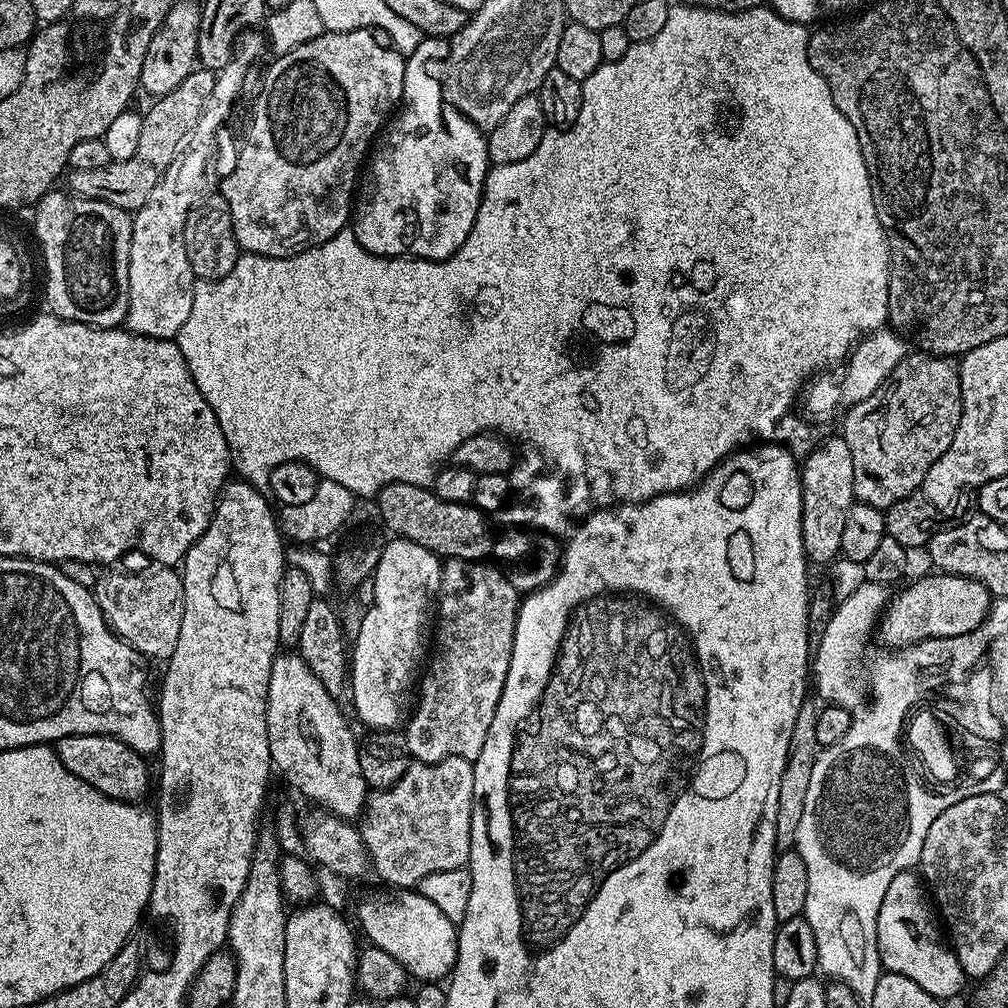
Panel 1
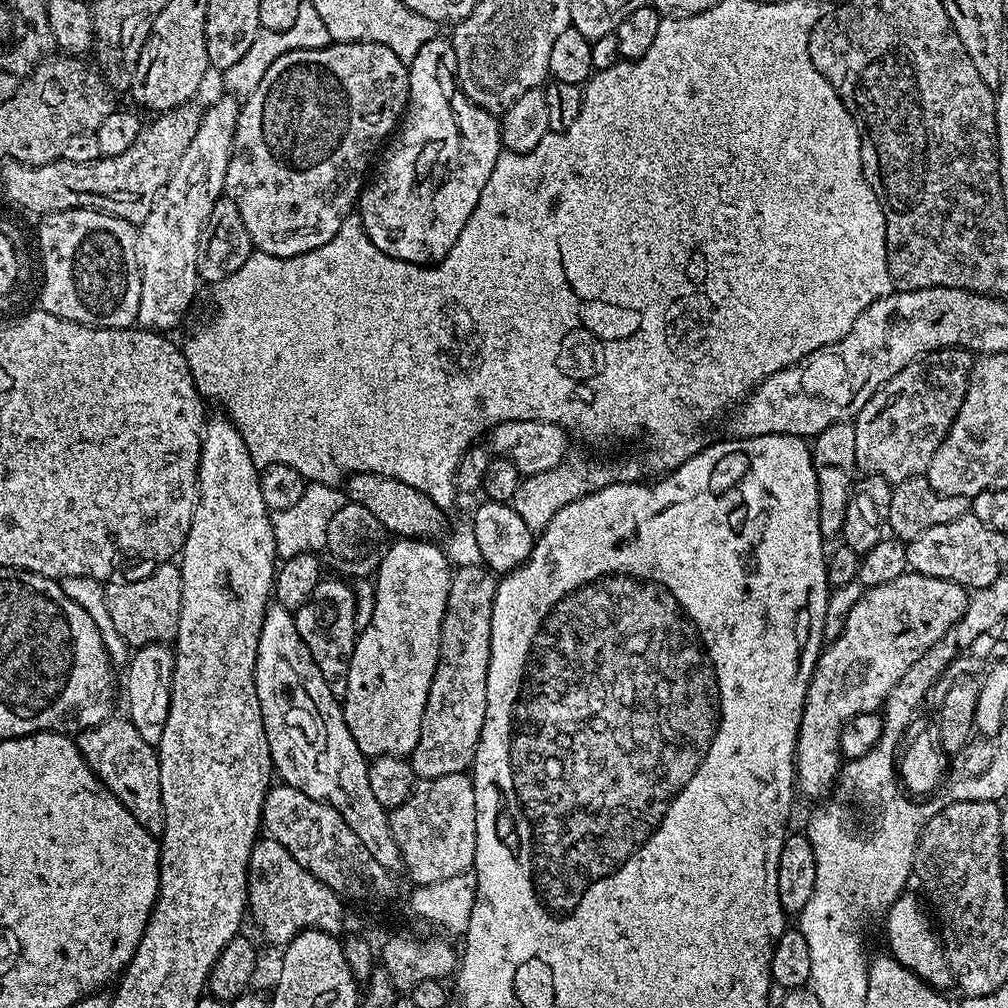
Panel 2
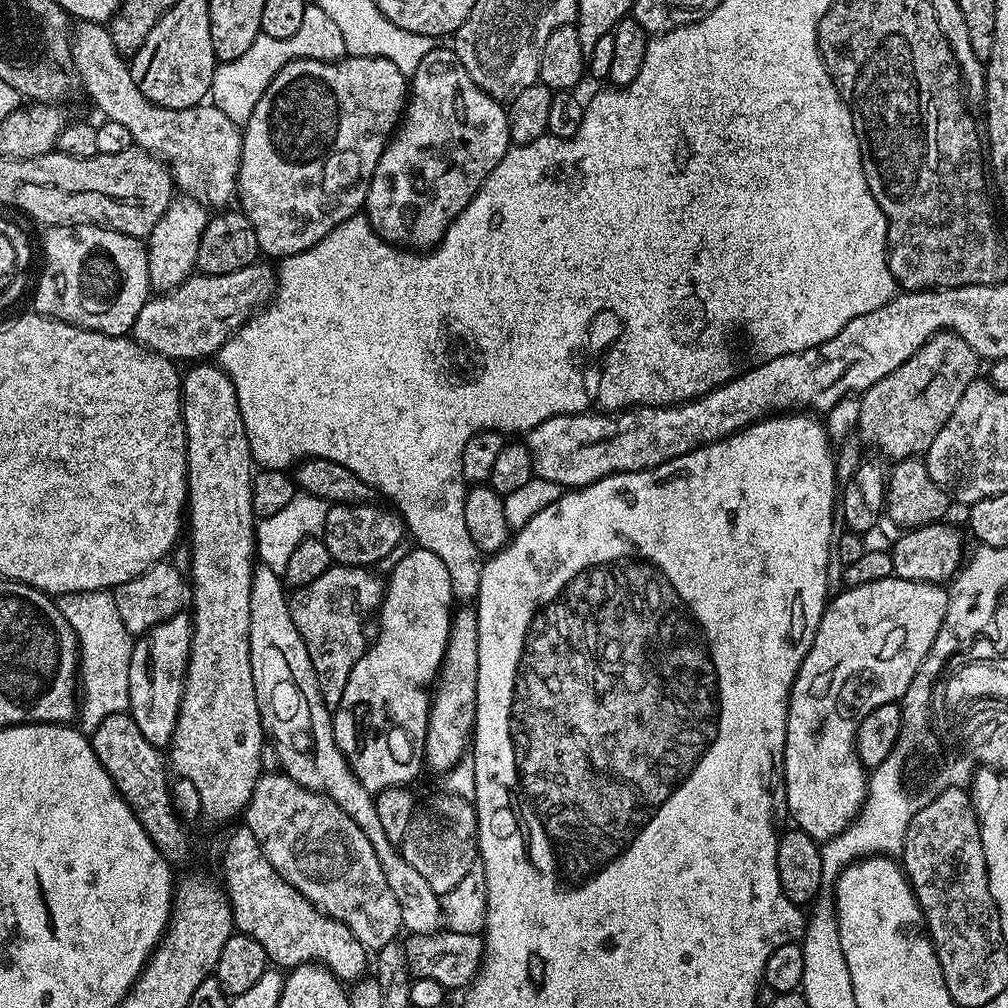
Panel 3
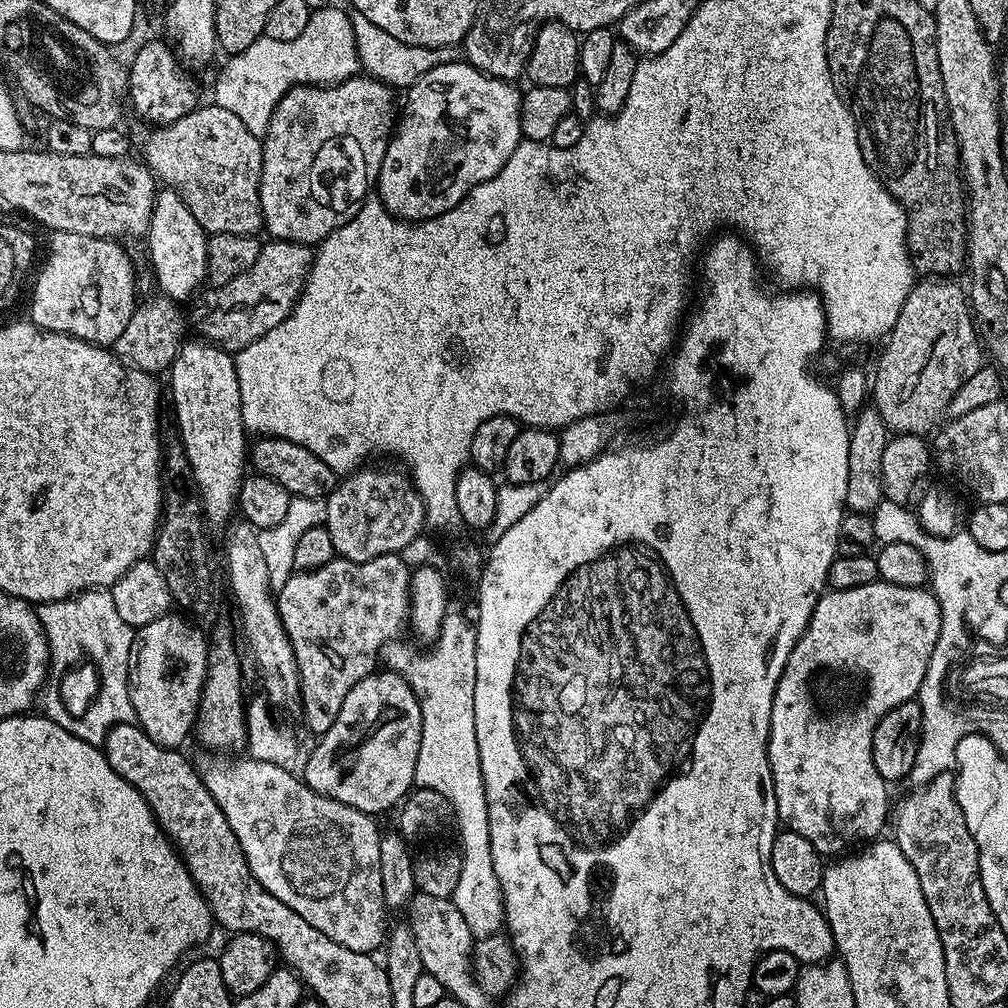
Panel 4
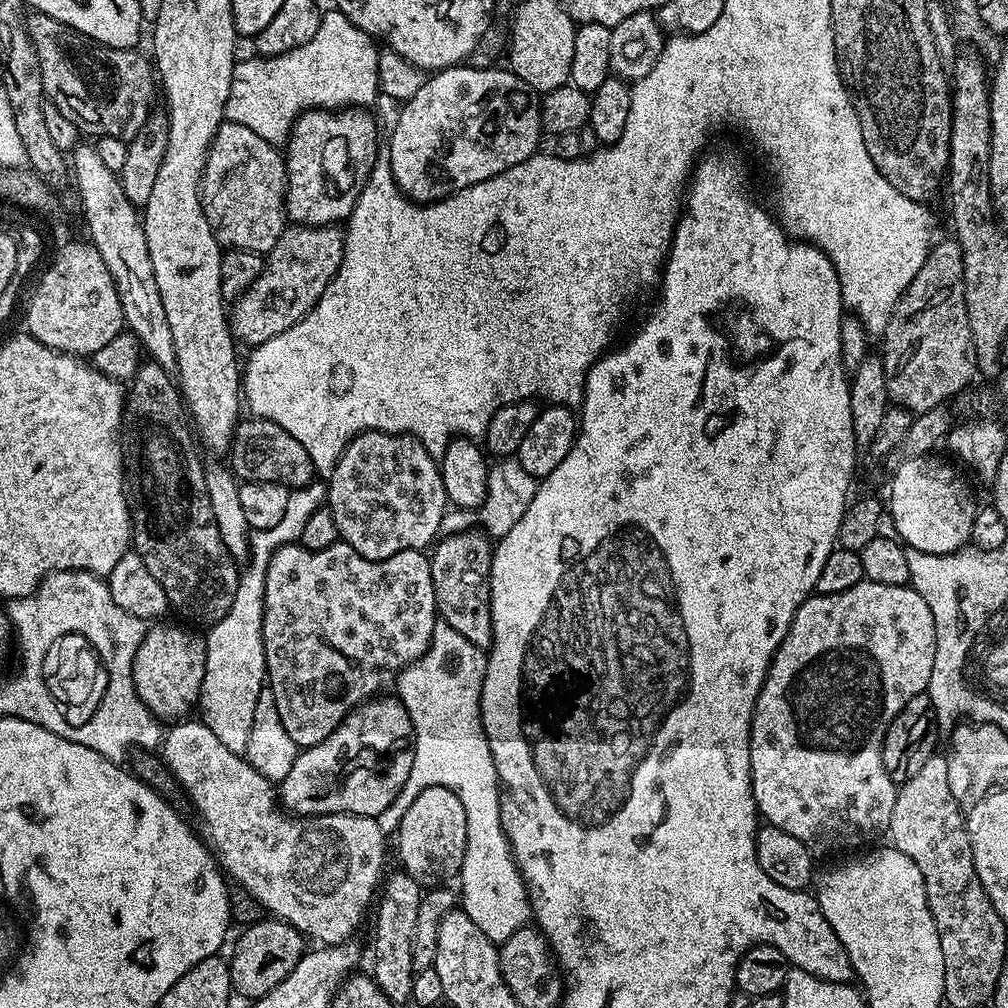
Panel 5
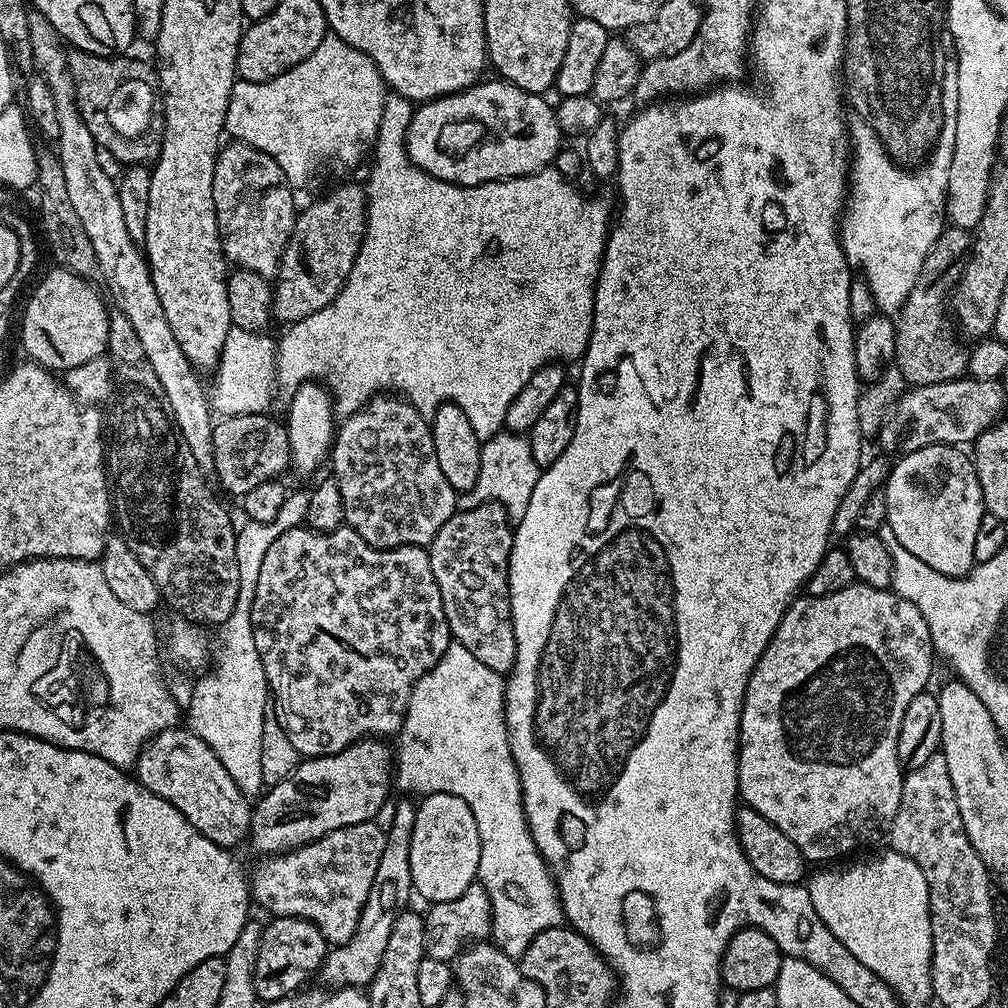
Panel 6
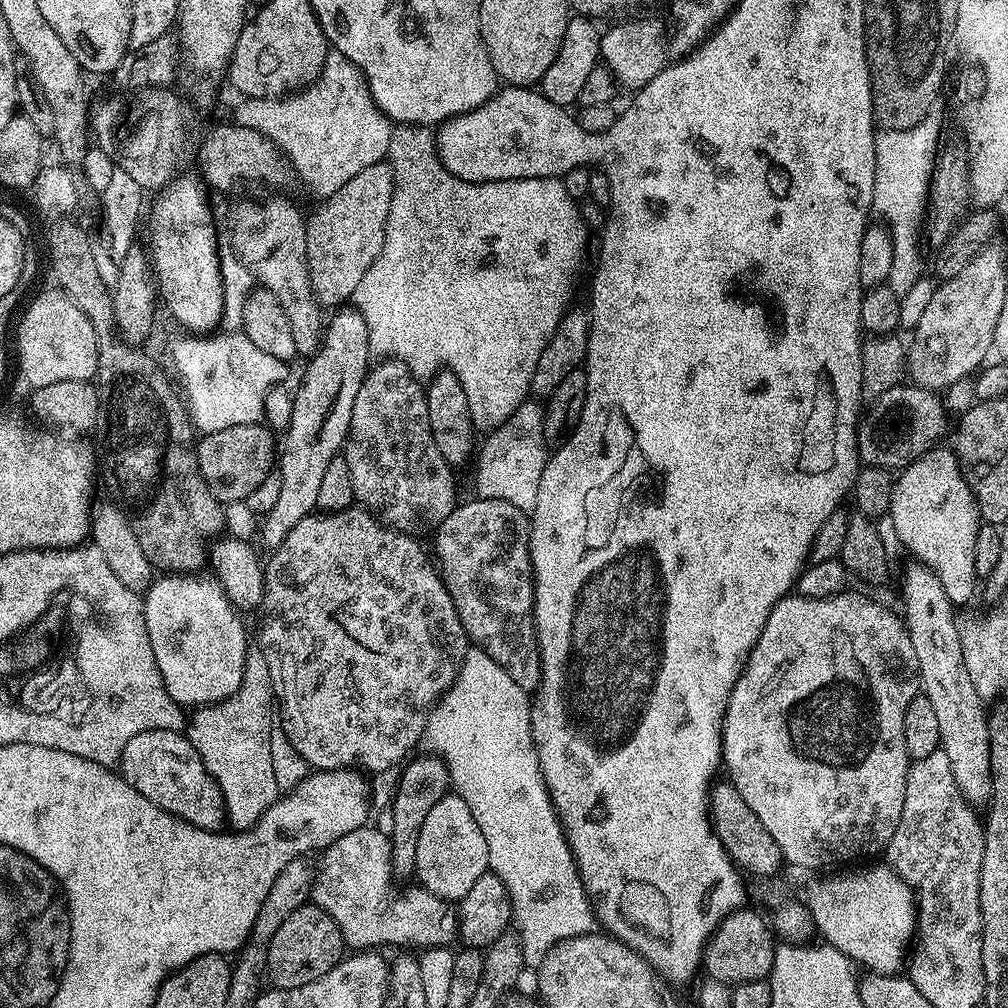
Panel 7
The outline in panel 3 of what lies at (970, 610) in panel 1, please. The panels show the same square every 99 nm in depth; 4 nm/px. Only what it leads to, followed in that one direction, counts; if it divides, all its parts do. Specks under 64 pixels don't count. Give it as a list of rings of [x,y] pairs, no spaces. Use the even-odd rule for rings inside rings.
[[[891,575],[882,578],[878,582],[866,582],[862,586],[854,586],[853,588],[845,587],[843,590],[837,591],[829,599],[822,618],[818,622],[818,630],[814,634],[814,642],[810,646],[806,658],[802,658],[802,666],[794,678],[794,686],[788,696],[788,721],[786,722],[786,742],[784,743],[784,785],[786,786],[788,816],[790,820],[796,823],[793,825],[799,831],[806,833],[811,840],[817,842],[833,840],[833,838],[845,832],[854,823],[856,815],[863,808],[864,800],[868,797],[869,773],[856,753],[856,731],[858,726],[862,722],[862,718],[866,718],[866,714],[870,714],[870,710],[878,710],[878,706],[883,704],[895,704],[903,701],[910,682],[914,682],[914,674],[918,674],[918,666],[922,666],[922,658],[926,658],[934,638],[938,638],[938,630],[946,618],[946,606],[948,605],[949,595],[949,589],[939,584],[910,582]]]

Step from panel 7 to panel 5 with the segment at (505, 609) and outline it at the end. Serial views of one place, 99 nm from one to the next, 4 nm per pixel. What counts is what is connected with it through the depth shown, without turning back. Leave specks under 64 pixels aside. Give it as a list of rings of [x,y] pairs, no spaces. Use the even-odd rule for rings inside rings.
[[[475,526],[462,533],[443,537],[430,552],[439,619],[454,626],[462,638],[482,650],[492,643],[492,603],[488,575],[492,572],[493,551],[494,544],[487,532]]]

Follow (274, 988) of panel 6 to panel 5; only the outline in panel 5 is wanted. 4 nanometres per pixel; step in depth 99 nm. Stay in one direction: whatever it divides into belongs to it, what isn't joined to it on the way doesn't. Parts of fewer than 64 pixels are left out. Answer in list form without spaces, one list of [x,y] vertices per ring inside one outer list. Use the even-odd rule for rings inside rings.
[[[267,918],[252,924],[236,940],[236,949],[230,955],[230,978],[232,991],[237,997],[248,996],[249,1001],[258,999],[262,994],[270,994],[278,982],[282,982],[298,966],[306,951],[304,933],[279,918]]]

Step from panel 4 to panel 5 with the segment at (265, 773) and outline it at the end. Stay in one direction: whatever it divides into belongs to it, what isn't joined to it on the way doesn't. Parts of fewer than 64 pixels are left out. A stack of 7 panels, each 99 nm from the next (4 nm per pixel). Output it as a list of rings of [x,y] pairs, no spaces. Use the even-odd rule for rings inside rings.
[[[188,718],[183,722],[176,722],[171,725],[172,728],[167,729],[166,735],[162,740],[162,759],[165,768],[168,769],[171,779],[177,780],[178,783],[184,787],[186,795],[192,799],[192,804],[196,807],[198,815],[204,819],[204,828],[208,831],[207,839],[210,841],[211,851],[214,853],[221,869],[229,877],[235,879],[242,874],[244,868],[262,868],[265,870],[288,870],[290,872],[296,872],[296,880],[304,880],[304,872],[312,872],[312,868],[320,868],[320,864],[328,864],[328,860],[336,860],[336,856],[344,856],[344,860],[364,860],[364,856],[386,856],[386,846],[384,846],[384,832],[380,829],[381,821],[375,816],[362,816],[362,815],[350,815],[347,812],[339,812],[338,814],[322,815],[322,816],[306,816],[306,817],[293,817],[280,811],[278,805],[278,792],[274,787],[272,781],[267,780],[263,774],[259,773],[250,763],[245,760],[243,755],[236,753],[232,750],[226,750],[225,744],[223,744],[217,736],[214,734],[214,730],[210,730],[210,726],[206,726],[203,720],[199,718]]]

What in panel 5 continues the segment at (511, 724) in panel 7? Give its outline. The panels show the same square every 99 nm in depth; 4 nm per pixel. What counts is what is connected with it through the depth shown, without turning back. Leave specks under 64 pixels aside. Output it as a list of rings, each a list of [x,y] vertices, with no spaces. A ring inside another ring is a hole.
[[[437,622],[434,626],[432,641],[427,650],[413,664],[407,664],[405,668],[400,669],[400,674],[397,676],[394,685],[394,692],[400,703],[406,706],[406,710],[412,719],[414,743],[412,744],[410,778],[406,778],[406,782],[400,791],[399,799],[407,802],[418,798],[418,794],[422,794],[422,790],[426,790],[430,786],[446,786],[446,790],[454,790],[454,794],[458,794],[458,802],[462,802],[462,810],[466,810],[466,854],[464,855],[464,864],[460,867],[458,873],[458,881],[460,880],[458,896],[462,901],[462,911],[468,915],[470,922],[474,922],[474,926],[478,926],[478,930],[482,930],[482,934],[486,934],[486,938],[490,938],[493,944],[499,946],[510,938],[510,934],[514,934],[519,928],[525,927],[529,923],[532,916],[532,906],[530,903],[530,893],[525,885],[523,876],[520,875],[519,868],[516,866],[516,859],[512,857],[512,847],[508,844],[508,835],[505,834],[504,827],[500,821],[500,793],[502,789],[500,779],[496,773],[496,763],[490,754],[490,742],[484,733],[484,723],[480,720],[480,691],[482,690],[482,682],[484,681],[485,663],[486,656],[481,648],[474,646],[466,638],[462,638],[462,634],[458,634],[458,630],[454,630],[454,626]]]

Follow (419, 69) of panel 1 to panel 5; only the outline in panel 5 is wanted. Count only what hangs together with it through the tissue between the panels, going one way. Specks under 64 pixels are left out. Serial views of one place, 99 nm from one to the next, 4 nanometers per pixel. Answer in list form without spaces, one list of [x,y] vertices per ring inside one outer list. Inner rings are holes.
[[[457,66],[454,68],[442,68],[438,72],[431,73],[431,75],[425,79],[422,90],[418,90],[418,94],[414,94],[414,98],[403,101],[398,122],[390,130],[389,136],[392,137],[388,140],[386,155],[390,162],[390,170],[394,176],[394,182],[397,188],[399,188],[408,199],[414,200],[418,204],[433,204],[436,200],[444,200],[447,196],[453,196],[458,188],[469,188],[478,182],[486,182],[486,178],[494,178],[494,174],[502,174],[502,170],[506,170],[510,166],[518,166],[518,162],[537,155],[539,148],[536,147],[540,144],[540,136],[542,137],[540,106],[537,93],[533,92],[526,82],[522,82],[522,78],[518,78],[507,67],[468,67],[469,66]]]

